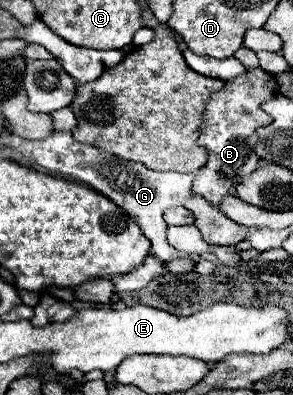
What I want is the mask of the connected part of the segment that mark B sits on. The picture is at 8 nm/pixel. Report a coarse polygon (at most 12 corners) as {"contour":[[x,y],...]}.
{"contour":[[261,68],[211,96],[193,192],[213,206],[257,168],[275,96]]}

